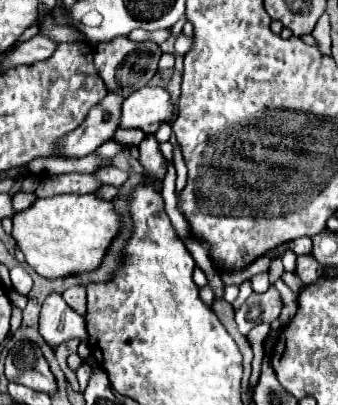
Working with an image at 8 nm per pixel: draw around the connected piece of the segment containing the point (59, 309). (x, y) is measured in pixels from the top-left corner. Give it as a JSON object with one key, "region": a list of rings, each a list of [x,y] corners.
{"region":[[[50,294],[44,300],[40,312],[40,334],[52,350],[70,338],[88,338],[84,316],[68,310],[60,294]]]}

